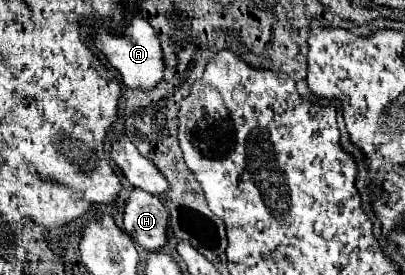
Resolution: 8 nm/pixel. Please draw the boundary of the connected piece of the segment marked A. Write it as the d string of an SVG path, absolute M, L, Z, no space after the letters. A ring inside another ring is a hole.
M135 16L131 20L131 24L127 24L123 34L97 34L93 38L93 42L107 56L109 64L119 70L119 74L123 78L123 84L127 88L151 90L163 78L165 62L163 62L159 36L157 36L157 32L153 32L151 24L147 20L143 20L141 16Z

